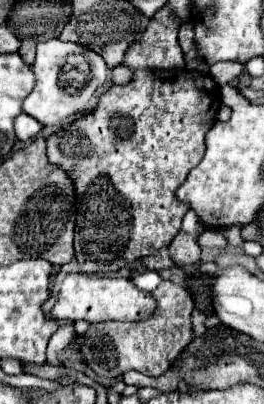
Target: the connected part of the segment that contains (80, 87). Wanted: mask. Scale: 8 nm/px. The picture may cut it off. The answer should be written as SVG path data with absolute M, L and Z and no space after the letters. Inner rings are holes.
M58 38L38 44L32 72L36 76L36 84L24 100L24 112L36 118L42 126L68 126L86 116L94 106L98 90L108 80L108 66L100 54Z

